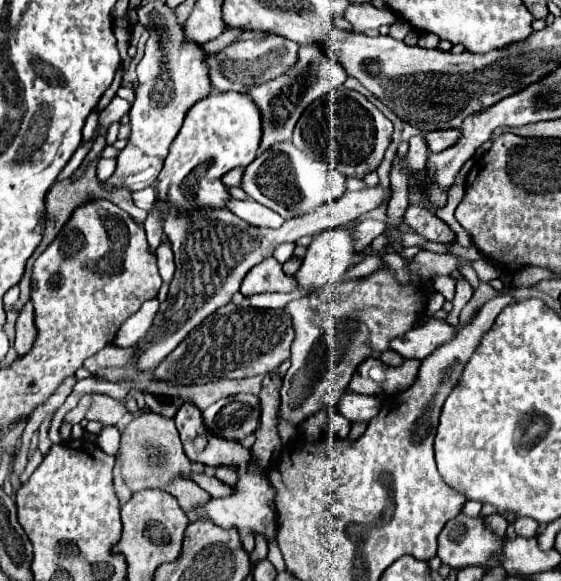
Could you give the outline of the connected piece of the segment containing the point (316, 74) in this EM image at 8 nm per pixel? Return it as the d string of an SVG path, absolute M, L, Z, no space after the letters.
M310 41L300 45L298 49L298 61L288 67L280 77L270 79L250 91L250 97L254 103L258 103L258 109L262 111L262 143L260 149L266 149L278 141L286 141L292 137L292 129L296 121L300 119L302 111L318 97L330 93L332 89L340 87L346 81L348 73L346 69L328 55L328 51L318 41Z

